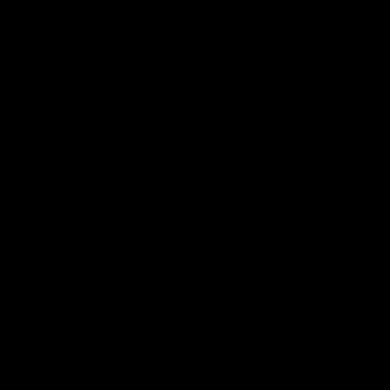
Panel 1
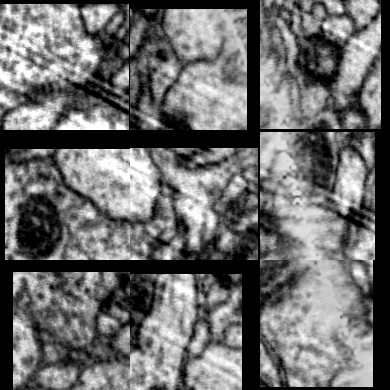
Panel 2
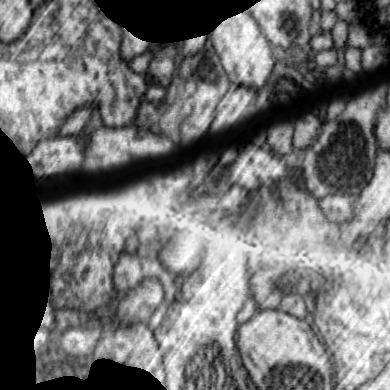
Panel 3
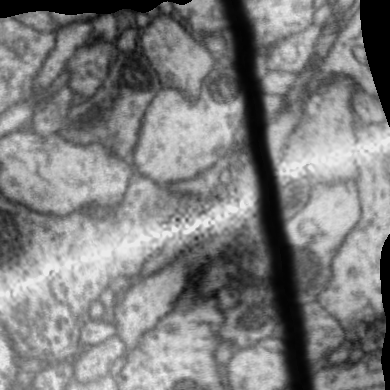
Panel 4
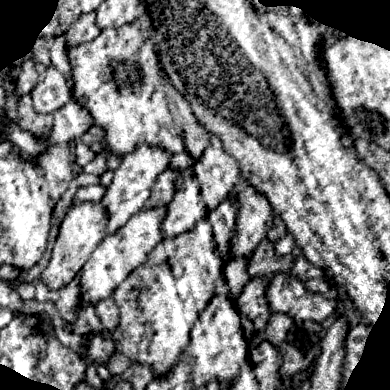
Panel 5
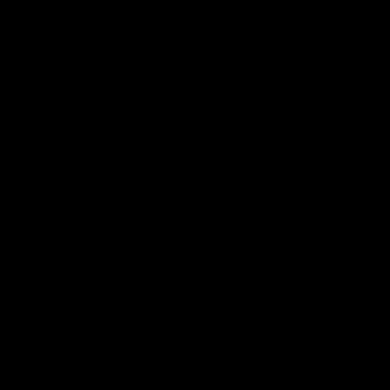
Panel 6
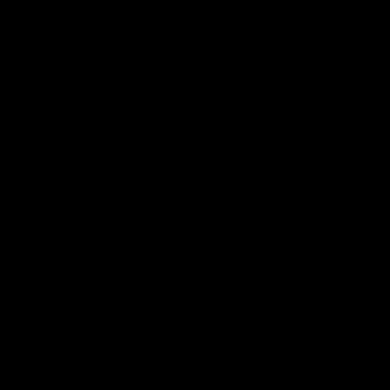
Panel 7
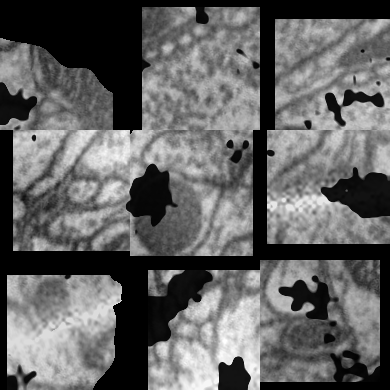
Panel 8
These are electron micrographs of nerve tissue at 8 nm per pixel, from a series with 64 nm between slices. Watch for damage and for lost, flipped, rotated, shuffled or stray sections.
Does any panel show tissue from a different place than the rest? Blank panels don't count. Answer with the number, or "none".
5

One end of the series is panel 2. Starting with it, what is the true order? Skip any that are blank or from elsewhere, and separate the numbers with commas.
2, 3, 4, 8

